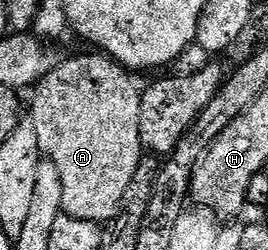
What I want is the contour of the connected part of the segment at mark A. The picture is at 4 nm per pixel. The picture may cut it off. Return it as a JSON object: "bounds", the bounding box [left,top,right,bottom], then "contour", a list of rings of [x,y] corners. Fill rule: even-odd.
{"bounds":[31,53,143,225],"contour":[[[104,53],[93,54],[97,55],[62,58],[57,68],[41,78],[32,92],[31,122],[35,137],[39,137],[42,156],[59,169],[59,181],[63,181],[62,212],[76,219],[104,225],[120,211],[123,193],[127,193],[127,185],[131,185],[131,177],[135,177],[135,169],[143,154],[139,133],[142,88],[133,84],[134,76],[120,63]]]}

